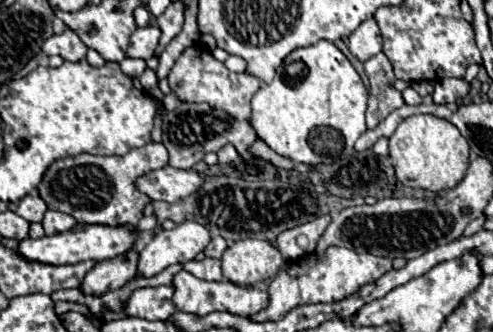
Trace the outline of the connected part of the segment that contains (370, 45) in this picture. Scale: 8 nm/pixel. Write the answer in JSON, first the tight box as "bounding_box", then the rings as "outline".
{"bounding_box":[348,19,382,63],"outline":[[[366,19],[358,25],[358,29],[348,37],[348,49],[362,63],[382,51],[382,37],[374,19]]]}

